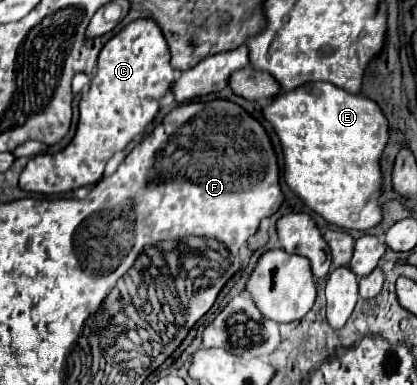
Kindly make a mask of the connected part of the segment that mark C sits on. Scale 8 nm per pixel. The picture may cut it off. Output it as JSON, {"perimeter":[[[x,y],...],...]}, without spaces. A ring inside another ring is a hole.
{"perimeter":[[[137,19],[125,25],[99,53],[97,73],[91,79],[89,91],[79,101],[75,137],[57,153],[29,159],[19,177],[19,187],[31,193],[59,195],[97,183],[103,177],[107,161],[153,121],[159,99],[169,91],[171,83],[173,67],[169,65],[169,47],[161,29],[151,19]]]}

